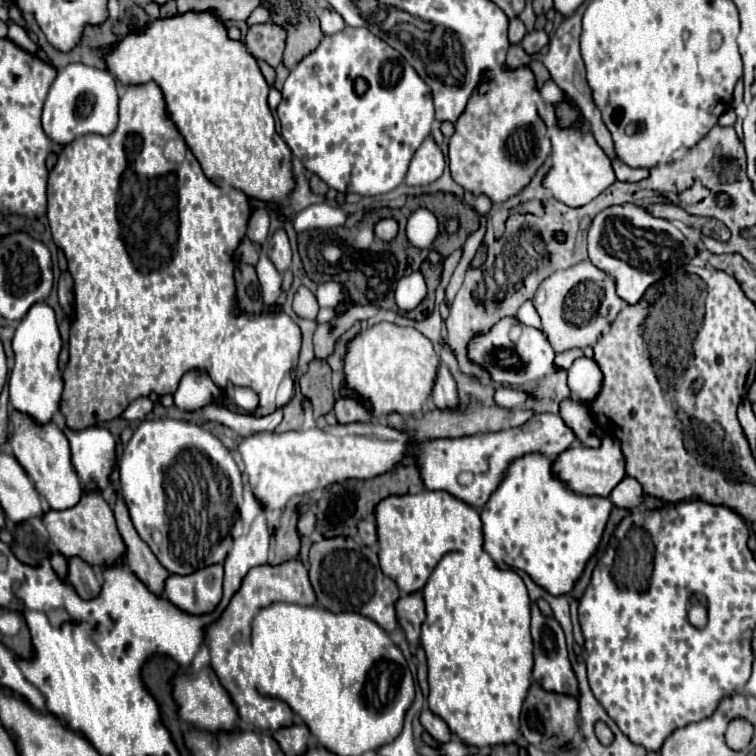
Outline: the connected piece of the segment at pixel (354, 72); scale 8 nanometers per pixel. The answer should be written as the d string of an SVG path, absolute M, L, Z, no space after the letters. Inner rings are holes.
M347 26L345 30L337 32L337 34L329 34L329 36L323 36L321 44L317 46L317 50L313 50L311 54L307 54L287 76L283 89L281 91L282 100L281 104L277 106L277 116L279 116L279 122L281 122L281 136L283 140L287 142L287 146L291 148L293 152L293 158L301 160L303 168L309 170L311 174L317 174L329 188L337 190L337 192L355 192L359 196L377 196L377 194L385 194L385 192L391 192L395 190L403 180L405 180L405 174L407 174L407 168L409 168L409 162L415 154L415 150L421 146L421 142L425 140L425 136L429 136L431 132L431 124L433 124L433 118L435 118L435 110L433 110L433 94L431 94L431 88L425 84L425 80L413 70L413 66L397 52L393 50L389 44L385 44L381 38L373 36L367 28L351 28ZM355 78L365 78L367 80L367 92L363 96L359 96L353 88L353 82Z

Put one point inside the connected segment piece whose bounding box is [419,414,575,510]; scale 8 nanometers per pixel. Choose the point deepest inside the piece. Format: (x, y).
(485, 458)

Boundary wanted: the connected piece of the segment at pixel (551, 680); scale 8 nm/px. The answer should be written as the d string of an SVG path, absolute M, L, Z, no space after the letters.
M531 604L531 636L535 642L535 666L533 666L533 682L539 682L549 692L567 692L571 696L577 696L577 680L571 670L569 658L567 658L567 646L565 636L555 620L555 616L545 616L539 606Z

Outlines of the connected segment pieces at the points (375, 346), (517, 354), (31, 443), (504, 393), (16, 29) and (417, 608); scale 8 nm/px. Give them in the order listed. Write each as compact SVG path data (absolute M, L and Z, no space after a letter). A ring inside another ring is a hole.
M381 322L361 330L347 342L347 354L343 358L345 388L357 392L357 398L337 394L333 406L337 422L369 422L375 414L389 412L399 412L405 416L419 414L431 394L437 366L439 356L433 344L415 328L401 328ZM365 402L371 404L371 410L365 406Z
M501 318L487 332L477 332L467 344L467 358L485 368L493 382L507 386L525 386L541 380L553 366L555 350L541 330L525 326L515 318Z
M13 410L11 414L11 432L7 438L7 444L13 450L13 456L17 462L25 468L29 478L35 482L37 490L45 496L49 508L53 510L65 510L71 508L79 502L81 498L81 484L79 478L71 466L71 452L69 452L69 442L63 434L63 430L53 424L39 424L35 422L29 414Z
M497 388L495 390L495 402L501 408L519 408L527 400L527 392L521 388Z
M12 19L7 21L8 34L7 37L15 42L18 46L23 48L25 51L35 54L38 47L37 45L28 37L26 31L16 24Z
M411 592L407 596L401 596L395 602L395 612L397 612L397 622L399 628L405 632L407 640L411 644L419 644L419 628L425 620L425 606L423 606L423 596L421 592Z

